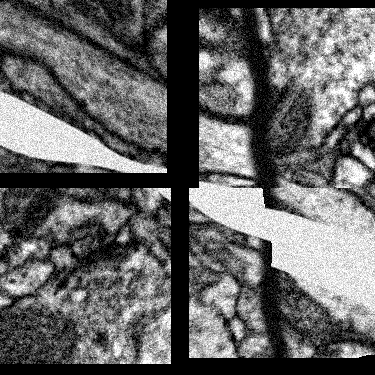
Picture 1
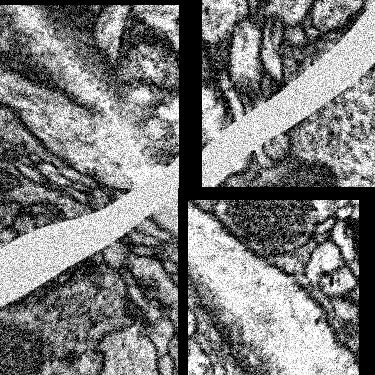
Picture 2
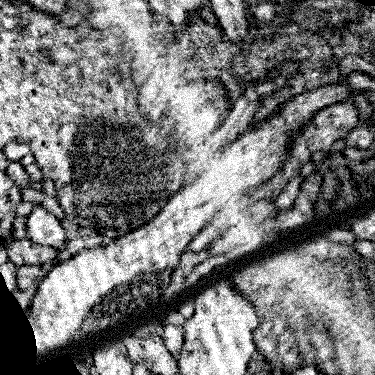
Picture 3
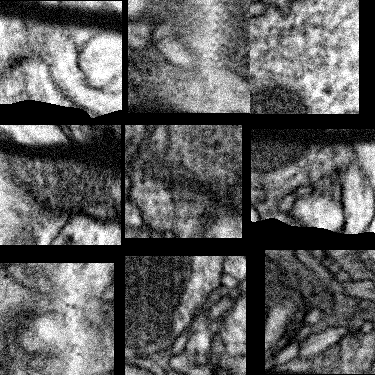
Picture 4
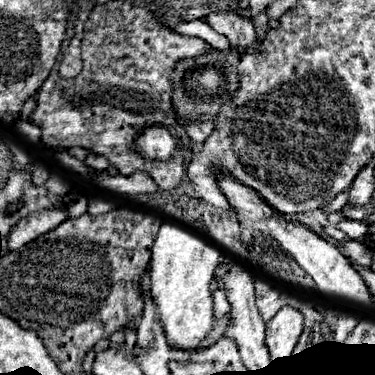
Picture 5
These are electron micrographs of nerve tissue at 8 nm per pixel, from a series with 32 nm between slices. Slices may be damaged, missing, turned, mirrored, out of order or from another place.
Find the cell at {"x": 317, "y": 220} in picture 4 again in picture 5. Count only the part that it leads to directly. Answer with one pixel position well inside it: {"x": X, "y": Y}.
{"x": 117, "y": 371}

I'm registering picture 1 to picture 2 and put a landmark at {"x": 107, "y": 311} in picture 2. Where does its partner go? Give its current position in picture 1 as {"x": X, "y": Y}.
{"x": 137, "y": 295}

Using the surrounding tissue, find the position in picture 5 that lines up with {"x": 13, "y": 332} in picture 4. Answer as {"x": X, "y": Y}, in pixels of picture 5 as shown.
{"x": 177, "y": 83}

